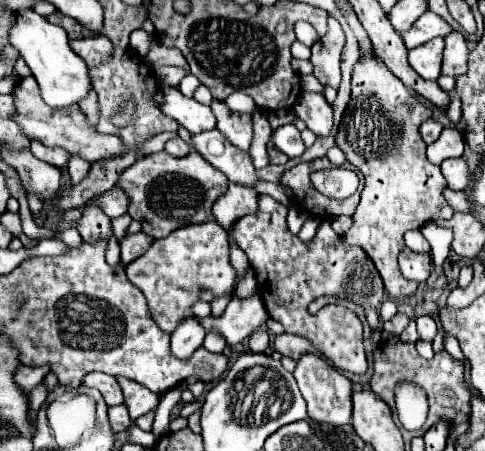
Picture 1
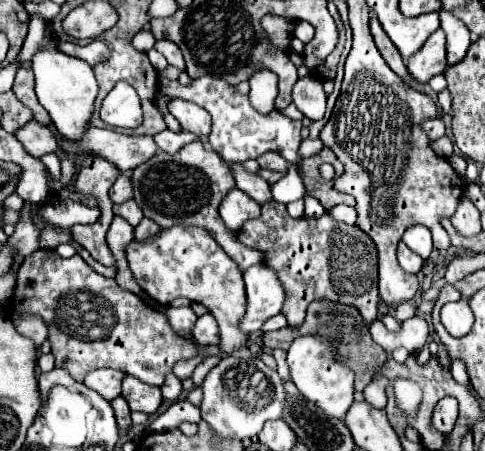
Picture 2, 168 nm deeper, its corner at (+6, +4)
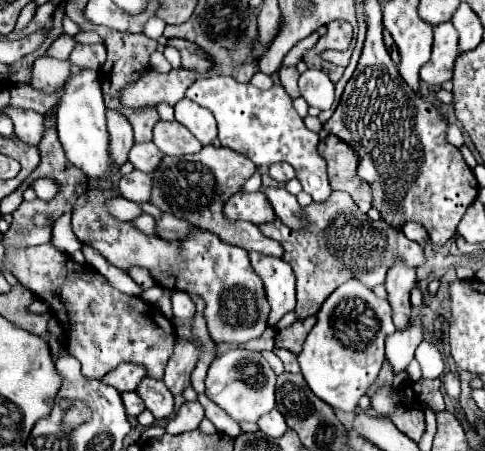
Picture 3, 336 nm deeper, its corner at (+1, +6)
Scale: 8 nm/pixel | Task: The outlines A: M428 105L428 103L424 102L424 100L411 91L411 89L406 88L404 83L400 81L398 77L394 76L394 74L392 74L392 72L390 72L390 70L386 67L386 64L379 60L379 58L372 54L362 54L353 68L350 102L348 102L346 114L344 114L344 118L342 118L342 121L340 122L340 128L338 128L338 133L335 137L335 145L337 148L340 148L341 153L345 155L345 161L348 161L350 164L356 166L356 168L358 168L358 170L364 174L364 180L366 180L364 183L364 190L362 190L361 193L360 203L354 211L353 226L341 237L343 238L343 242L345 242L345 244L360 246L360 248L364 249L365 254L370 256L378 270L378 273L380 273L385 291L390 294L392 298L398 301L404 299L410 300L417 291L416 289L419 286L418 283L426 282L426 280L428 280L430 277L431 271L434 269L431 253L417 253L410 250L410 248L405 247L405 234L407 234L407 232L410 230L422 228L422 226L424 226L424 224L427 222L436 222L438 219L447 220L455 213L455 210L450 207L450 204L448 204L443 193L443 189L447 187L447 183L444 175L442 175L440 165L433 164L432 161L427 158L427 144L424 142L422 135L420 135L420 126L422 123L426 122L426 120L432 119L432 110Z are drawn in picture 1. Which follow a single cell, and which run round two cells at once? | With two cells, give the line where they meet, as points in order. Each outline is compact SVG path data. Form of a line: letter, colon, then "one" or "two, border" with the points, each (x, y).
A: two, border (405, 247), (398, 255), (398, 267), (406, 278), (417, 283)

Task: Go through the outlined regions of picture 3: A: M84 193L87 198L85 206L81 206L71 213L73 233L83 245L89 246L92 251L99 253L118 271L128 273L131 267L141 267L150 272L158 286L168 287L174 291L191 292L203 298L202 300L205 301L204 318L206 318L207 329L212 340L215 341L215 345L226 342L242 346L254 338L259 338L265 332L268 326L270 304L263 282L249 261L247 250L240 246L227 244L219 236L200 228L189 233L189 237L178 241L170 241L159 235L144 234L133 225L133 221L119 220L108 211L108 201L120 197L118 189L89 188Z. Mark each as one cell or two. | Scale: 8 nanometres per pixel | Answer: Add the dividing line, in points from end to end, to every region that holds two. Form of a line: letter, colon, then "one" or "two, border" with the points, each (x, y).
A: one

